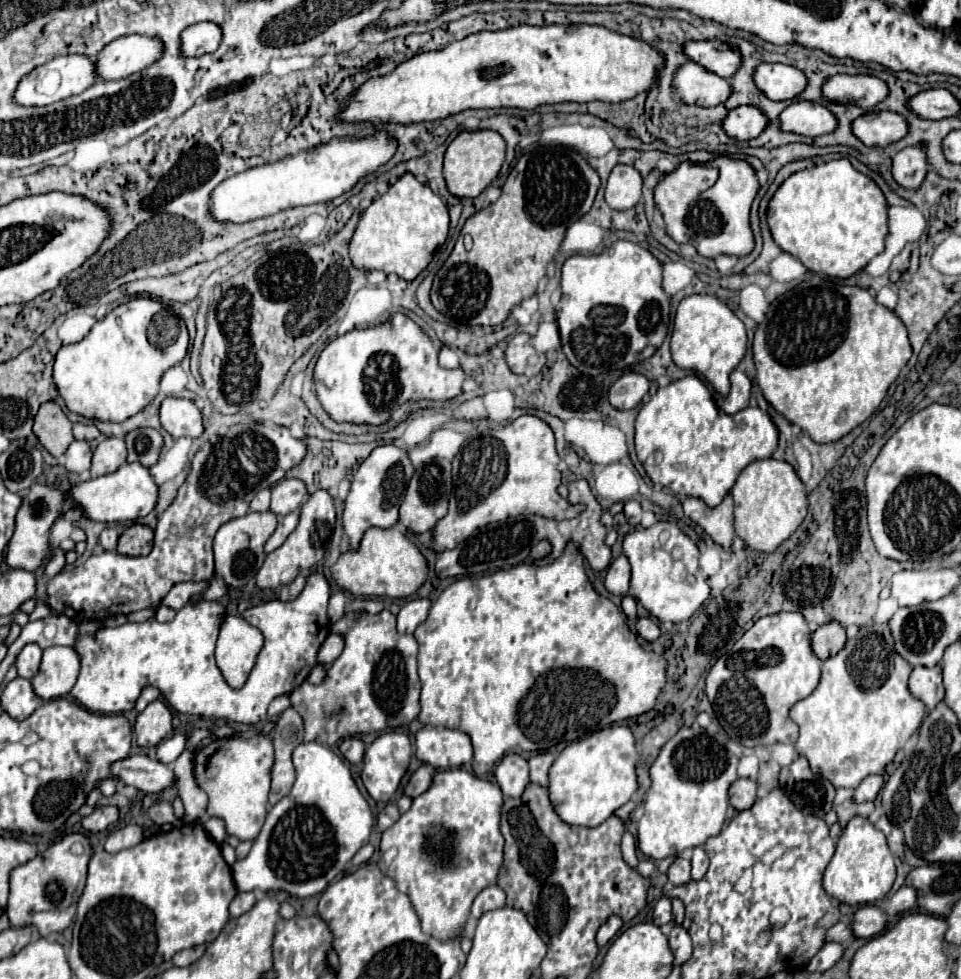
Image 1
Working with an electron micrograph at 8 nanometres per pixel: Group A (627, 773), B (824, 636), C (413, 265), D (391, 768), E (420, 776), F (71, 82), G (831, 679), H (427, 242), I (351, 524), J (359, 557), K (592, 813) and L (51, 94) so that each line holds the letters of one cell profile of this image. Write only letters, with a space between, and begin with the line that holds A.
A K
B
C H
D
E
F L
G
I
J

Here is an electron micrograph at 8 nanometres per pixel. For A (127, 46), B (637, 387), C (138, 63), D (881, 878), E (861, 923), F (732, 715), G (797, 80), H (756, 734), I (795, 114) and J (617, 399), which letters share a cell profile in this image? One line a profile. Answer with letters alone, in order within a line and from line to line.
A C
B J
D
E
F H
G
I

